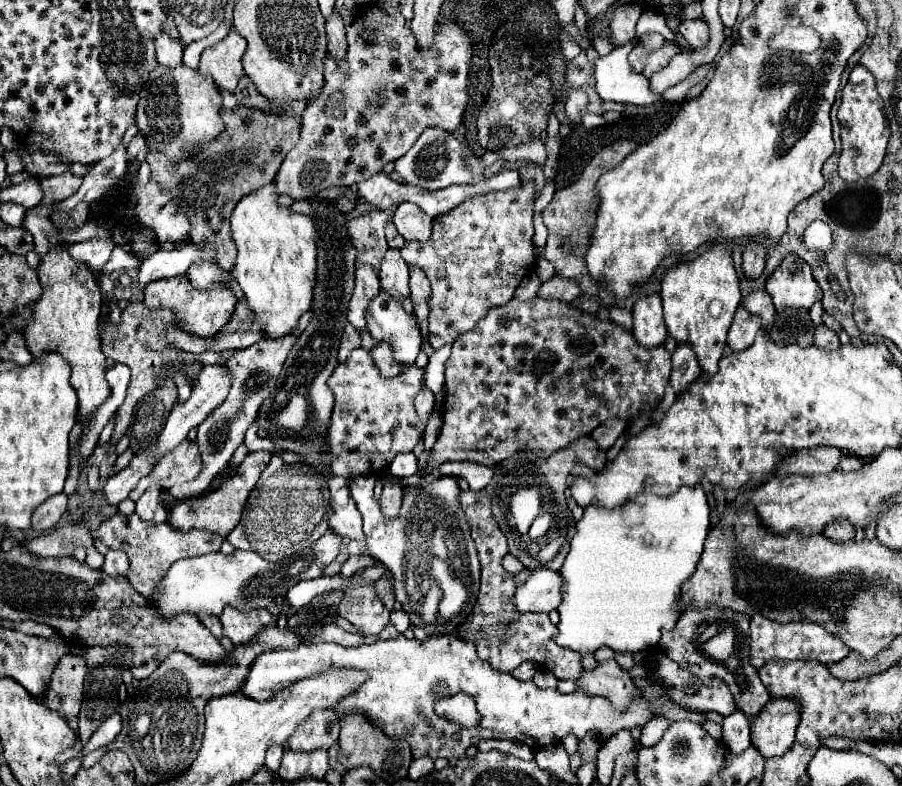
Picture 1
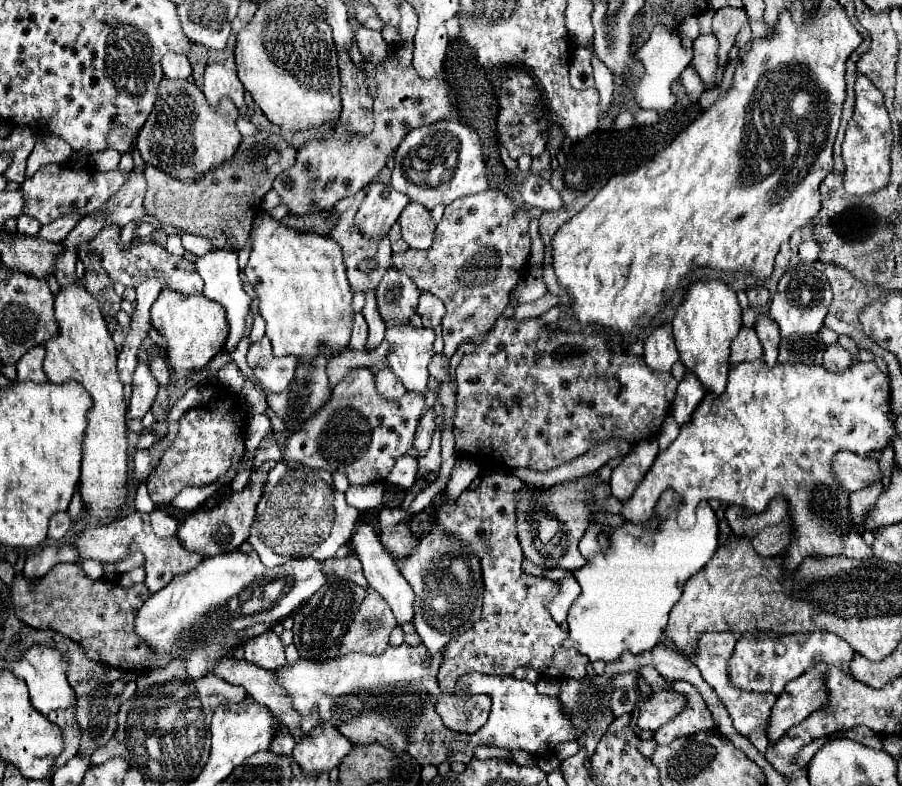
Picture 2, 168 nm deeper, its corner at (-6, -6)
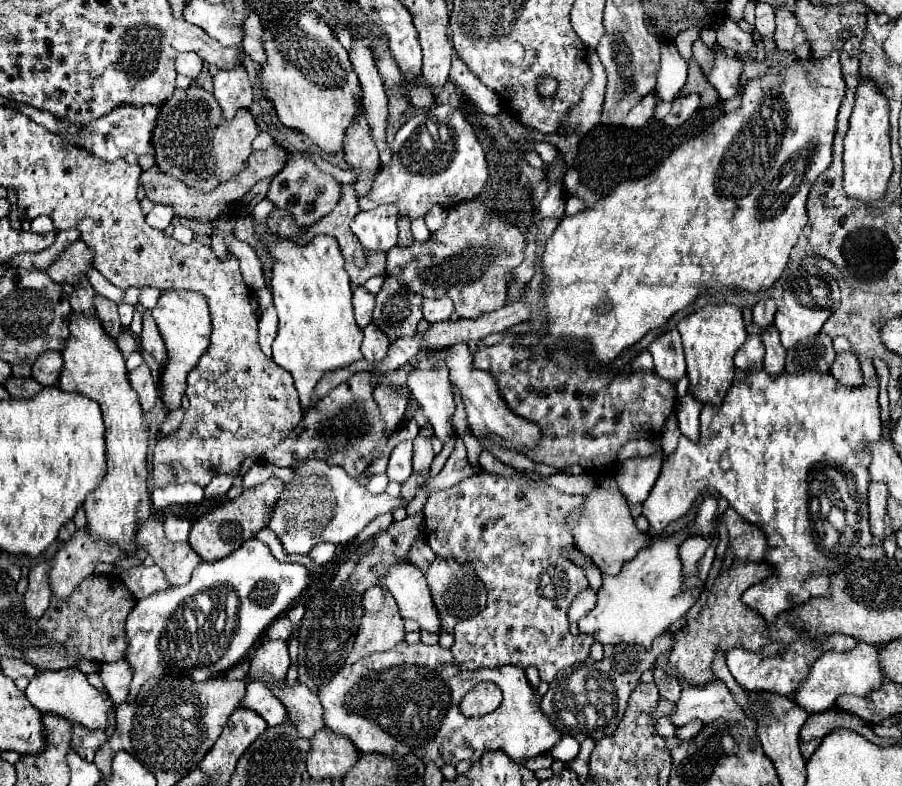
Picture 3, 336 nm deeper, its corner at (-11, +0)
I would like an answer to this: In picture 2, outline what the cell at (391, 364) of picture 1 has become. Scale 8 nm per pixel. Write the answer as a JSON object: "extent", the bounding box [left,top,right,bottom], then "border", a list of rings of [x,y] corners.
{"extent":[376,369,406,401],"border":[[[380,369],[376,373],[376,389],[388,401],[398,399],[398,397],[402,397],[406,393],[406,389],[402,387],[402,381],[390,369]]]}

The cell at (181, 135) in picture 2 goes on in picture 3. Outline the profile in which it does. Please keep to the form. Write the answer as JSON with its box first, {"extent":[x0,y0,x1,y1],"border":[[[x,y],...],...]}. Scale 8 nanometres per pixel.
{"extent":[151,85,259,191],"border":[[[191,85],[187,89],[175,89],[175,93],[161,105],[151,143],[155,161],[163,173],[175,175],[187,187],[211,191],[247,165],[247,157],[253,151],[251,143],[257,135],[259,129],[249,109],[239,109],[233,121],[225,121],[213,93]]]}

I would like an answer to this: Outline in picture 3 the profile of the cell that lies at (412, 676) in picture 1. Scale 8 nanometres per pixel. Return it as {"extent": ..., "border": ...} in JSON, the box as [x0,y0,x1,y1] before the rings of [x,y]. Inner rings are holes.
{"extent":[317,641,561,767],"border":[[[401,641],[391,651],[373,653],[359,659],[353,665],[345,665],[341,671],[331,675],[319,687],[317,695],[325,709],[323,713],[325,725],[335,733],[347,735],[359,751],[363,753],[375,751],[389,757],[415,753],[423,763],[433,761],[437,767],[443,767],[447,761],[453,765],[457,765],[463,759],[477,761],[483,755],[483,751],[489,751],[489,749],[499,749],[507,753],[513,761],[521,763],[527,757],[537,757],[549,751],[561,739],[561,733],[551,725],[549,717],[541,711],[541,695],[527,681],[523,667],[507,665],[499,669],[477,669],[475,673],[463,673],[455,667],[451,651],[439,645],[425,645],[425,643],[409,645]],[[479,681],[497,683],[499,689],[503,691],[503,701],[497,711],[485,717],[479,717],[479,719],[463,717],[459,711],[459,701]]]}

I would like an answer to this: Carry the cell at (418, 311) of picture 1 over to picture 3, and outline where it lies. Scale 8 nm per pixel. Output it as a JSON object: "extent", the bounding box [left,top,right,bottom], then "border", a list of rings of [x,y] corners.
{"extent":[423,297,453,323],"border":[[[443,297],[443,299],[425,299],[423,301],[423,317],[429,323],[447,321],[451,313],[453,313],[453,301],[447,299],[447,297]]]}

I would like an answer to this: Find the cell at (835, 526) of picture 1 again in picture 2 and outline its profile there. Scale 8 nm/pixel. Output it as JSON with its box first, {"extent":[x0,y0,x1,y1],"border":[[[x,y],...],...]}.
{"extent":[844,533,872,559],"border":[[[854,533],[846,539],[846,547],[844,547],[844,555],[850,559],[870,559],[872,557],[872,549],[864,543],[864,539]]]}

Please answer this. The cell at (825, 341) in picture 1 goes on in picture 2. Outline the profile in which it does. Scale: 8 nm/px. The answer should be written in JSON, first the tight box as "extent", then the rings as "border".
{"extent":[824,343,852,373],"border":[[[838,343],[830,345],[824,353],[824,367],[832,373],[842,373],[852,365],[852,357],[846,349],[842,349]]]}

